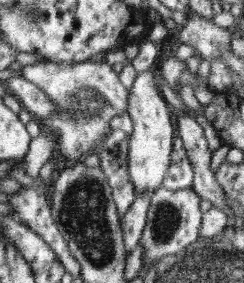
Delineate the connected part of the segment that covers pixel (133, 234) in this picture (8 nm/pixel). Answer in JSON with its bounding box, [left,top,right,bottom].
[120,193,149,254]

